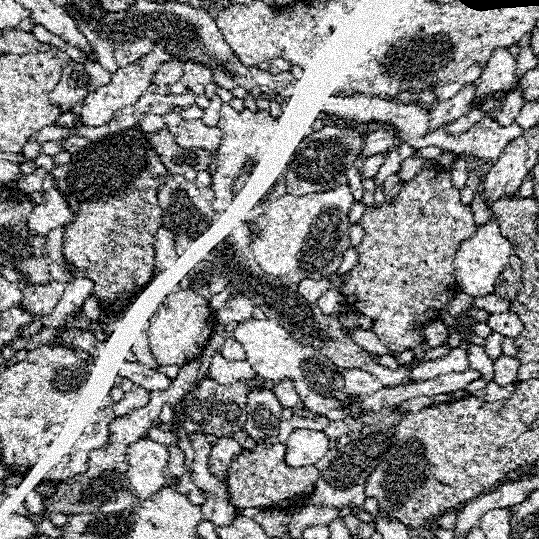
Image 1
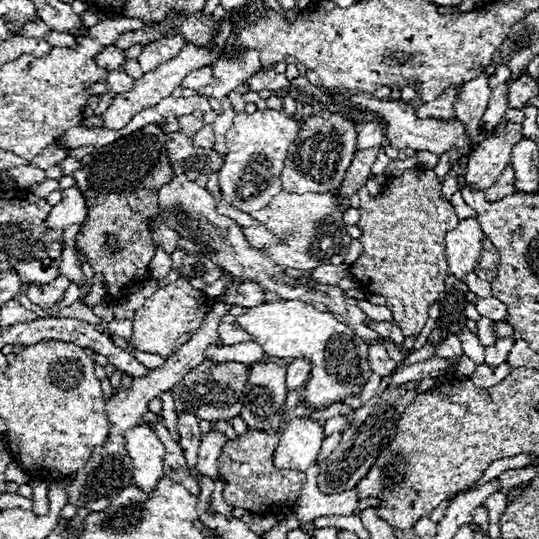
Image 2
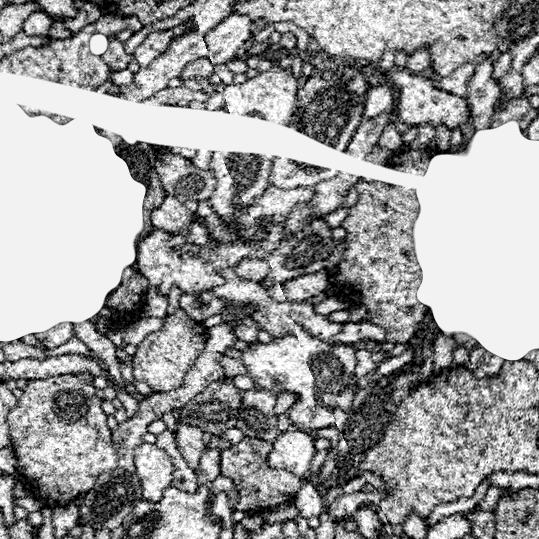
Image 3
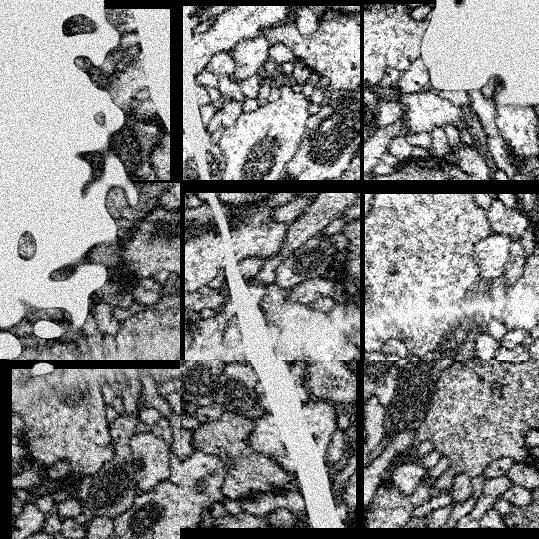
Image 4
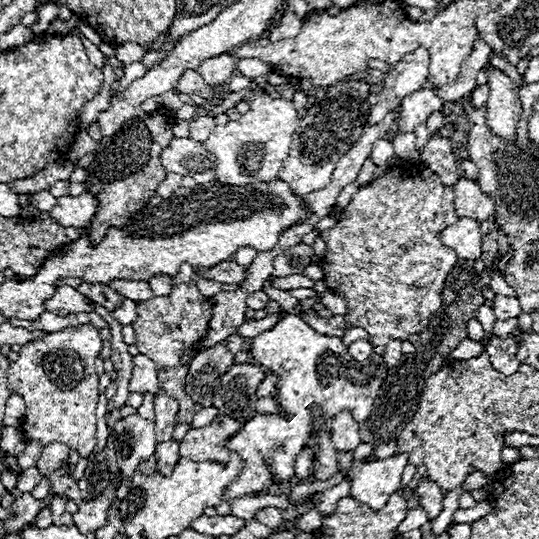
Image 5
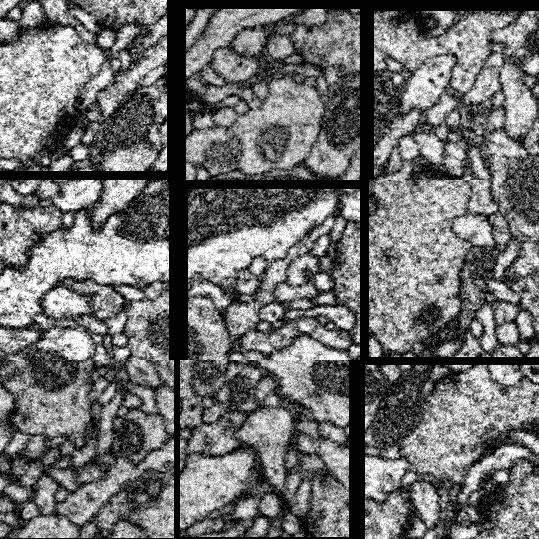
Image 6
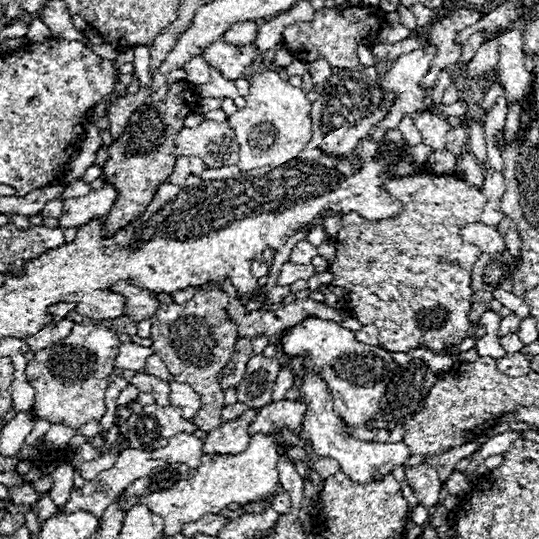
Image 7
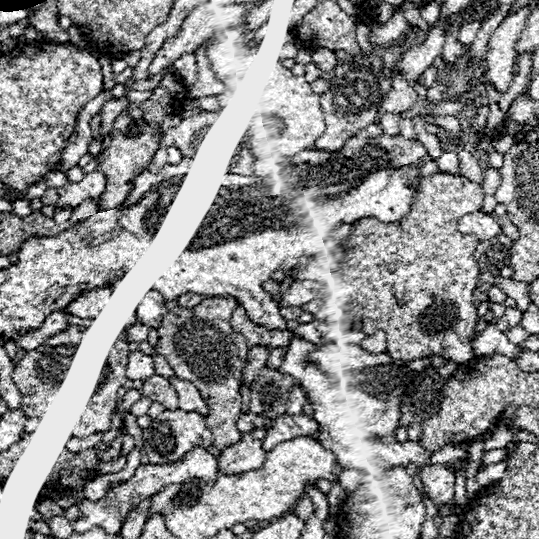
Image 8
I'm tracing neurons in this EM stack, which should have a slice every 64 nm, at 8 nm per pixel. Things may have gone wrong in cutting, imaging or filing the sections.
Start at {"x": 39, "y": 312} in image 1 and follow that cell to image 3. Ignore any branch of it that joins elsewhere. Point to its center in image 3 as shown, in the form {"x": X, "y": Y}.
{"x": 58, "y": 332}

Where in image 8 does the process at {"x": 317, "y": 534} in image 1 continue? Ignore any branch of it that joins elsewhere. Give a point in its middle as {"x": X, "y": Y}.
{"x": 304, "y": 506}

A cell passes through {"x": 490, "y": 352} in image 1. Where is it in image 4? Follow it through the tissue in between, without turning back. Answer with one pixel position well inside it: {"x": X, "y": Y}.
{"x": 513, "y": 337}

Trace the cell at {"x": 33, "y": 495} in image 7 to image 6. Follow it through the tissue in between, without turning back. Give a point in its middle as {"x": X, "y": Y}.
{"x": 0, "y": 504}

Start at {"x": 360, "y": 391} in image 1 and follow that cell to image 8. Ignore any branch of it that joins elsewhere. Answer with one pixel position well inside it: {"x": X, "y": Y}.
{"x": 376, "y": 343}

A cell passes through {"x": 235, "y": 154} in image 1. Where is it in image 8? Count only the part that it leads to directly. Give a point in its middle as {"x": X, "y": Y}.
{"x": 282, "y": 115}

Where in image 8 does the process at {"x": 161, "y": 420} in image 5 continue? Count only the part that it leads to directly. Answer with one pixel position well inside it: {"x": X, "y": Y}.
{"x": 190, "y": 399}

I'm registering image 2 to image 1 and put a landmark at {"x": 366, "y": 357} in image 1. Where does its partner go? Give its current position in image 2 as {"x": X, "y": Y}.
{"x": 385, "y": 333}

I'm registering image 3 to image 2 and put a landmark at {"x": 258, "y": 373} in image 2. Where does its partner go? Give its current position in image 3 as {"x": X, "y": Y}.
{"x": 252, "y": 400}

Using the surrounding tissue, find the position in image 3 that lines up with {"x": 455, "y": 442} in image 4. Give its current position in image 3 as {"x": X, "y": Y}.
{"x": 410, "y": 471}

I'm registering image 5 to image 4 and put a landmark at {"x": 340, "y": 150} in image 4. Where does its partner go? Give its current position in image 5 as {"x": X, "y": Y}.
{"x": 323, "y": 163}

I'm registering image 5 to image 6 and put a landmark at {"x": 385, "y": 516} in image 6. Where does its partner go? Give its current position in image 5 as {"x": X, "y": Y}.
{"x": 384, "y": 514}

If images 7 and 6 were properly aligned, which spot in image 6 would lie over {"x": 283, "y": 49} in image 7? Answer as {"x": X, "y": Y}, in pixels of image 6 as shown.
{"x": 297, "y": 51}

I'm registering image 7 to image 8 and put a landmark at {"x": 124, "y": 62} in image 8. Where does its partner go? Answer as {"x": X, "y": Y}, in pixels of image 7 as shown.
{"x": 133, "y": 60}

